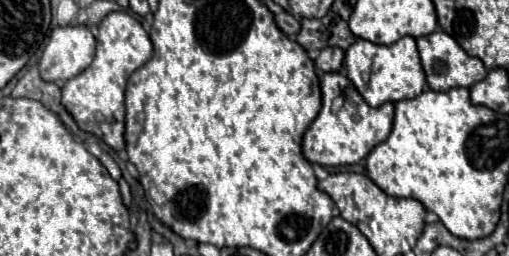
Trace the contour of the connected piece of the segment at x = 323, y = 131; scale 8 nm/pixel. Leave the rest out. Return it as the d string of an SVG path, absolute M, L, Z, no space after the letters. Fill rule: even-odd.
M325 73L321 75L319 83L321 83L323 107L303 135L303 145L301 145L303 155L309 163L319 163L325 167L355 165L361 159L365 159L377 143L389 137L393 125L393 103L383 103L381 107L369 107L359 95L359 91L353 87L353 83L341 73ZM337 95L343 95L345 103L341 111L331 113L331 101Z

